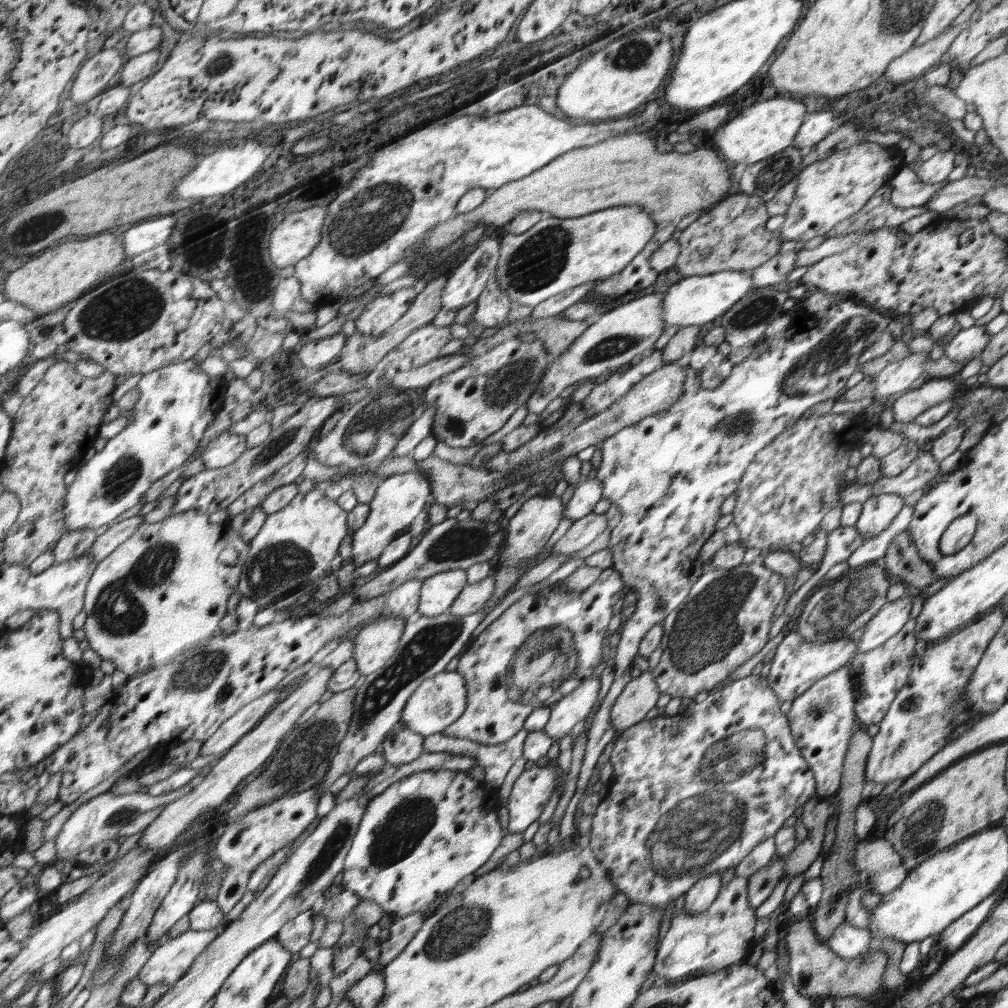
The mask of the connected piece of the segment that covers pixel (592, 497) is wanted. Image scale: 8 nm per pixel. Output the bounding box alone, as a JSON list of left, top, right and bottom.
[566,479,603,525]

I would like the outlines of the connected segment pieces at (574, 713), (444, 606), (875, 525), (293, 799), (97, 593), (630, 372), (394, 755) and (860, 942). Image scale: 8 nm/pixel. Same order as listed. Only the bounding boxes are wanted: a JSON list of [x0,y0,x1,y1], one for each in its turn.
[[544,676,600,740],[417,570,466,616],[856,494,904,540],[216,787,319,914],[82,509,250,675],[582,350,663,417],[382,720,424,766],[825,921,877,958]]

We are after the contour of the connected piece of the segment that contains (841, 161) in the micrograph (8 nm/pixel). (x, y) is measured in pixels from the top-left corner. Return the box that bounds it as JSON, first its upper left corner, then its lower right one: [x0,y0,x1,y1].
[779,141,906,246]

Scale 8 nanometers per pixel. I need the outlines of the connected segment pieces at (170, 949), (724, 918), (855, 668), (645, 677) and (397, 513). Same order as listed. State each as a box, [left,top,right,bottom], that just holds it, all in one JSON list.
[[139,929,221,988],[654,876,756,982],[849,577,952,728],[610,670,660,732],[351,470,432,567]]

